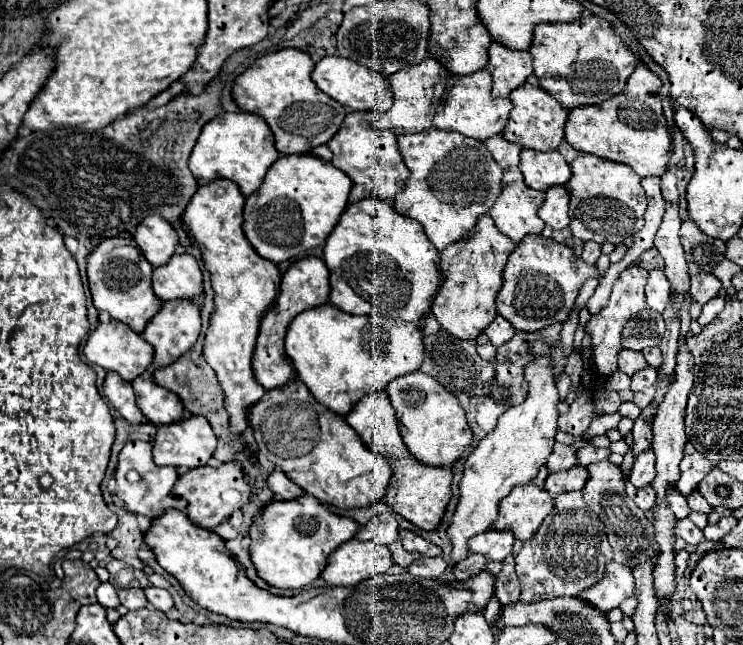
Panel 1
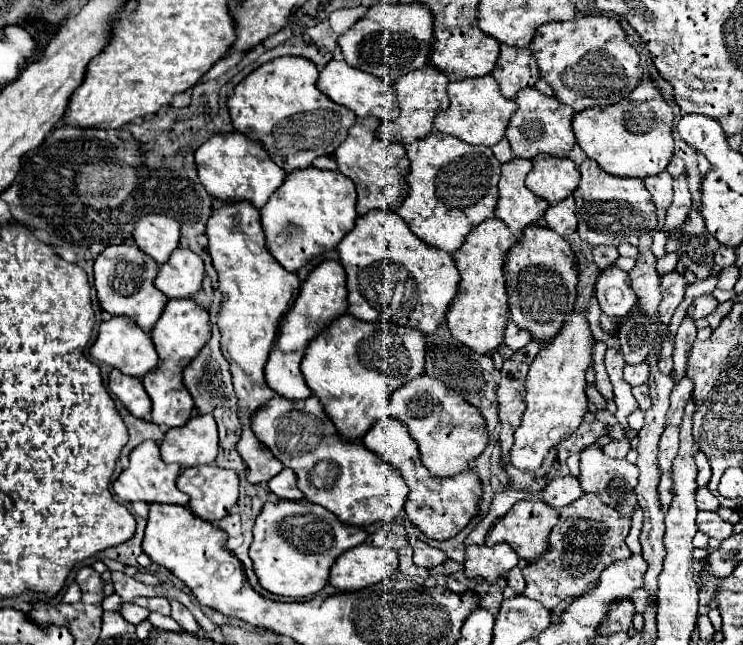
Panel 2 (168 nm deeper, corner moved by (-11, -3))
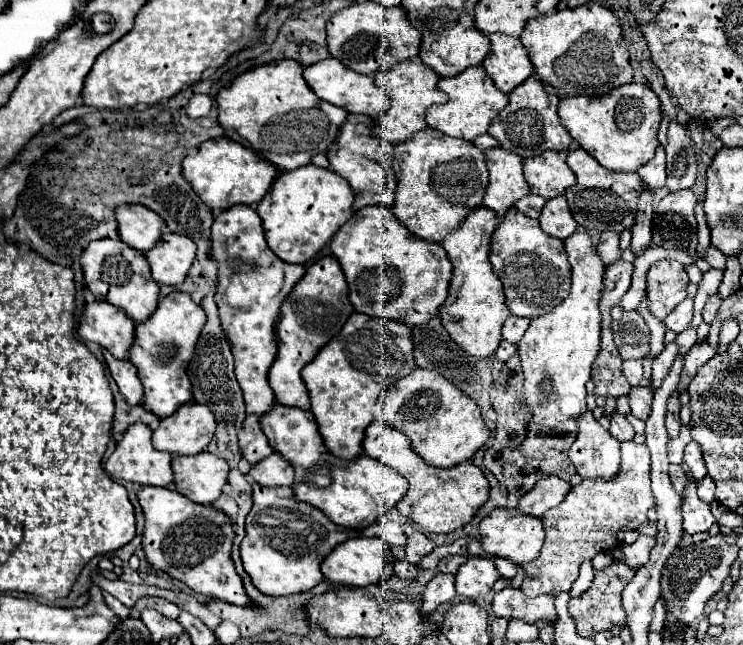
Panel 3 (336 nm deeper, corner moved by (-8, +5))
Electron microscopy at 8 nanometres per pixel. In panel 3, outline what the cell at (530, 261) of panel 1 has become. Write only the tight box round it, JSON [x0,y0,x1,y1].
[490,207,570,317]

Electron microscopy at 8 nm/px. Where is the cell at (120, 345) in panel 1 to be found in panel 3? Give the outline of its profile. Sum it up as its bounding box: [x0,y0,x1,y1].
[78,301,134,357]

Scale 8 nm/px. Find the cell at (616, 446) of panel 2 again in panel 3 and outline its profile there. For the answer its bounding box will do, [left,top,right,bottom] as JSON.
[610,413,636,441]

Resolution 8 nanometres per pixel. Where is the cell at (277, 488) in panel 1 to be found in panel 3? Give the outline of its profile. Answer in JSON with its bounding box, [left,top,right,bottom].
[248,453,294,487]

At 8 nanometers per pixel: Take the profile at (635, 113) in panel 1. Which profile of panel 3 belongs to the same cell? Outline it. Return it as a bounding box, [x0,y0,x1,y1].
[558,83,660,171]

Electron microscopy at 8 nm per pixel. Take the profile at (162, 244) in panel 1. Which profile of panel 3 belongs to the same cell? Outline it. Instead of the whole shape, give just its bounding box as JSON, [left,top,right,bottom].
[114,205,164,253]

